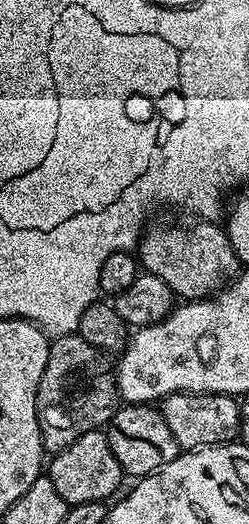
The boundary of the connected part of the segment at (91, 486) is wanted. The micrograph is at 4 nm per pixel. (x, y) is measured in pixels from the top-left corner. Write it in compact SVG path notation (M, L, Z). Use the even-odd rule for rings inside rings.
M104 431L88 432L75 438L75 442L71 442L71 446L56 453L50 460L53 461L50 464L48 461L47 464L49 481L51 486L55 486L55 490L59 490L59 498L63 498L66 505L105 502L108 501L108 496L116 497L118 495L117 487L120 486L121 479L123 479L121 463L119 458L115 458L109 437Z

